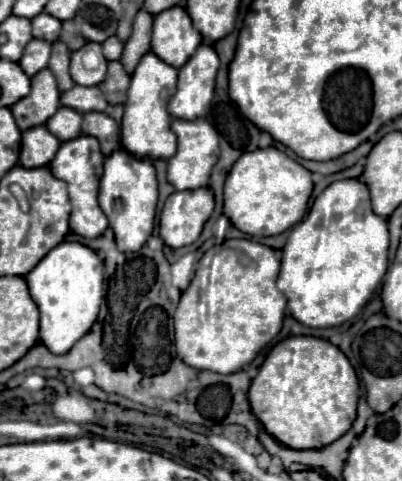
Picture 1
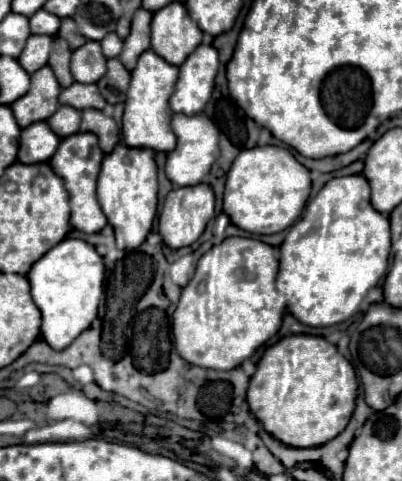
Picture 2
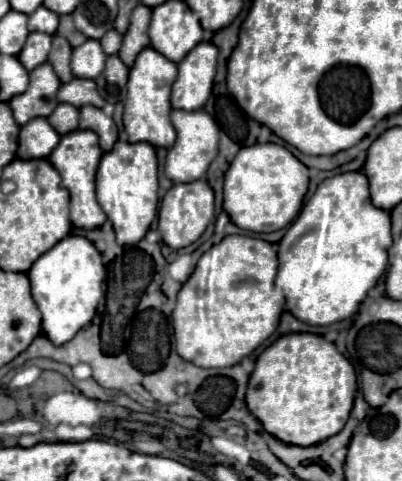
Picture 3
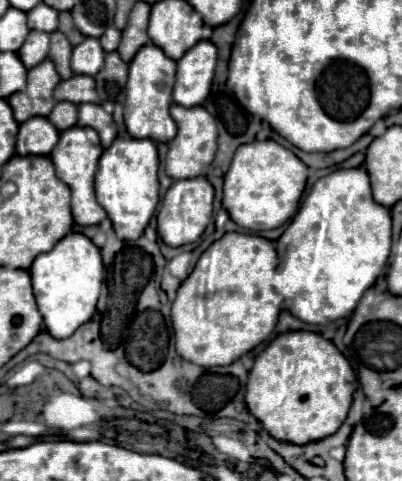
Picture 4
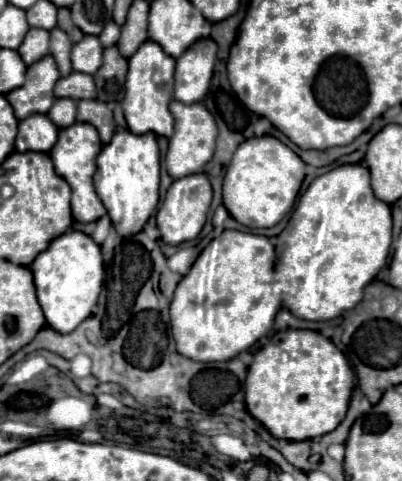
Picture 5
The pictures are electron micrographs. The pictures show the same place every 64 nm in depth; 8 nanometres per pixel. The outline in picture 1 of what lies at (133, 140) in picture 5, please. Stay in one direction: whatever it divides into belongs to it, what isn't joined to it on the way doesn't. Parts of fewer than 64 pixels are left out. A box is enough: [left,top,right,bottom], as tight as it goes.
[98,150,158,252]

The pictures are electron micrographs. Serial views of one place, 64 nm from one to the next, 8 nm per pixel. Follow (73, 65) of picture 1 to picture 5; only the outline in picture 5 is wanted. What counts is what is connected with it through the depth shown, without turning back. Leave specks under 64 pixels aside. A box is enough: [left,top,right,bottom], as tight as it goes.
[72,36,102,74]

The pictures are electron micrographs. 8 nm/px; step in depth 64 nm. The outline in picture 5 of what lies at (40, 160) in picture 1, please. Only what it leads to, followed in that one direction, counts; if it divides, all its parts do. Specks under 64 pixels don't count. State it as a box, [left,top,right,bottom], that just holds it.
[16,116,58,152]

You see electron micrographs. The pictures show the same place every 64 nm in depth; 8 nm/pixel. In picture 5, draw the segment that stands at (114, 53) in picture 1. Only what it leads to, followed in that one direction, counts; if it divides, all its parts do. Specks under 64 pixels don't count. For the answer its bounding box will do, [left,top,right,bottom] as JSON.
[98,22,120,48]

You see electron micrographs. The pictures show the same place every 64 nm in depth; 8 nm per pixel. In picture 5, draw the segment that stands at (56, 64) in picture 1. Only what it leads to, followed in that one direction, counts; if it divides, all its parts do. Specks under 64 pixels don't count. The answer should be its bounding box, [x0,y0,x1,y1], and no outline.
[50,28,72,76]

